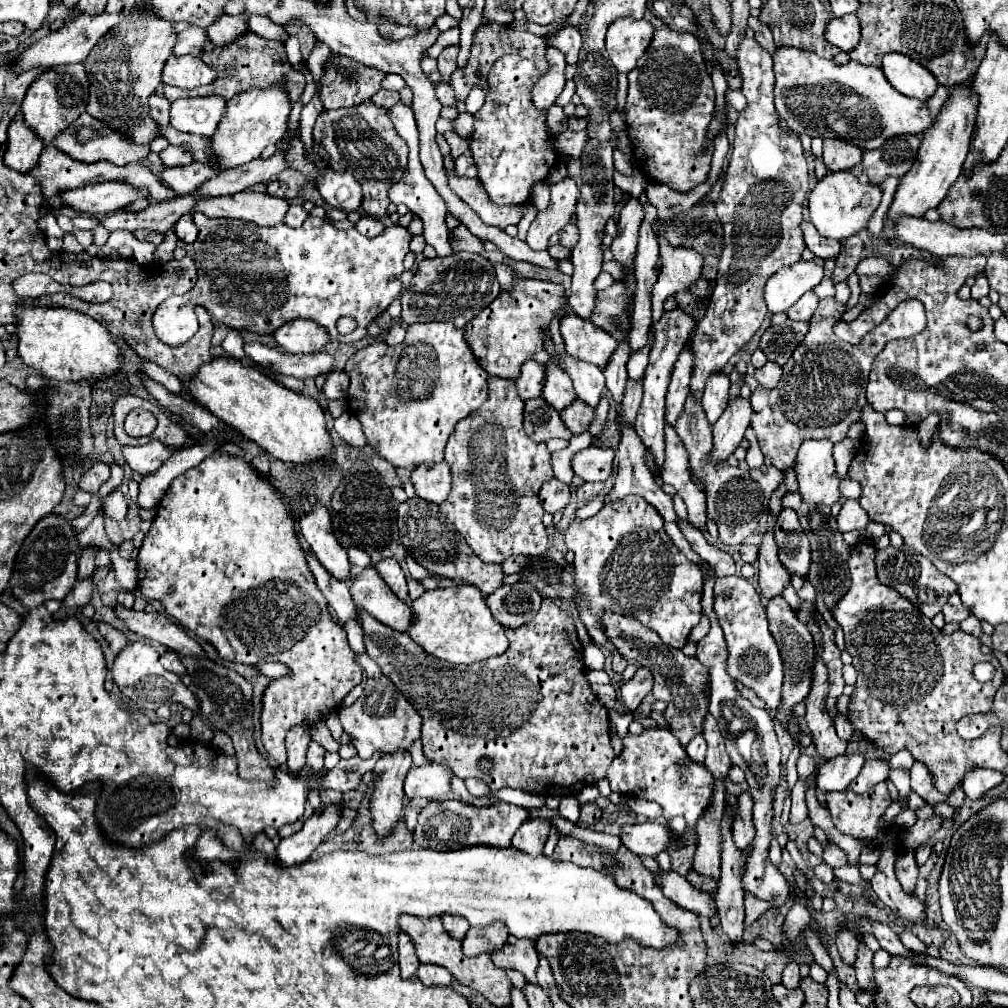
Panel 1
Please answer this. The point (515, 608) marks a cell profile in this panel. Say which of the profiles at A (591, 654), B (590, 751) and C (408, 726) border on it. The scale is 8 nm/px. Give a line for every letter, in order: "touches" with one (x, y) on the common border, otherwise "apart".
A: apart
B: touches (528, 621)
C: apart

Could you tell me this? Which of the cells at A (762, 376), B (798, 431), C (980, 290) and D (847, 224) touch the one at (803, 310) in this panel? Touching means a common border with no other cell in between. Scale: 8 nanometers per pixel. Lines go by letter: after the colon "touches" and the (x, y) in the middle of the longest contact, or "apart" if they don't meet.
A: apart
B: touches (814, 311)
C: apart
D: apart

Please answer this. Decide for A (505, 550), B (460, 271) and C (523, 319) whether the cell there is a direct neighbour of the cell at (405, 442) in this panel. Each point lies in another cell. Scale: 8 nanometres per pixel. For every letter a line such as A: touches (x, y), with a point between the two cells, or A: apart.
A: touches (466, 416)
B: touches (438, 321)
C: touches (473, 354)

